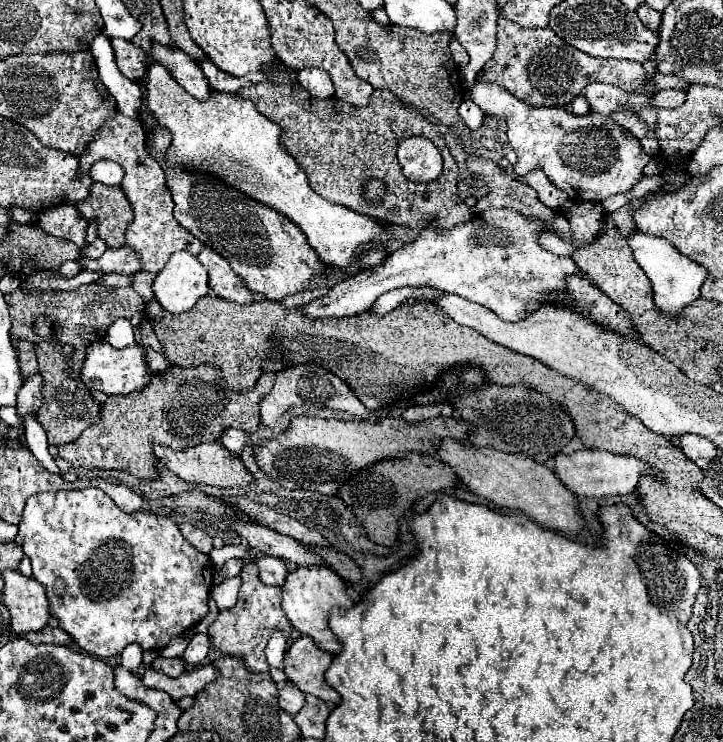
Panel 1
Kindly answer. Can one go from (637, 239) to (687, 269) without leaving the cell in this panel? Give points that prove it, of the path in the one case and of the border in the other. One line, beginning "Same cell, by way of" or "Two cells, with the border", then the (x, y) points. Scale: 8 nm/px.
Same cell, by way of (662, 260)

